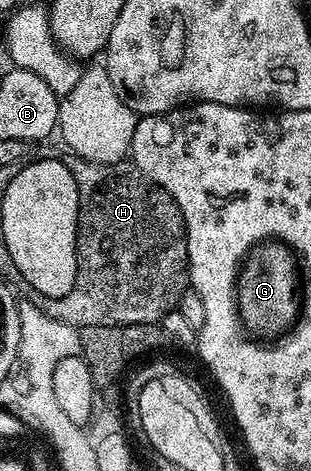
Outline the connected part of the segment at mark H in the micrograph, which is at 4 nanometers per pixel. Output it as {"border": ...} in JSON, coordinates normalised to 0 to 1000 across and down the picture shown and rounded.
{"border":[[[232,327],[212,329],[206,342],[241,378],[241,395],[254,412],[254,437],[248,439],[248,580],[241,582],[241,607],[228,607],[219,631],[193,637],[148,635],[132,645],[138,667],[151,667],[151,675],[177,675],[177,684],[203,684],[251,701],[280,692],[331,692],[334,688],[505,688],[540,662],[566,656],[576,633],[595,622],[598,611],[611,609],[595,465],[582,459],[576,437],[556,427],[534,399],[514,399],[495,382],[473,378],[473,369],[460,369],[460,361],[447,361],[437,348],[424,344],[322,348]]]}

